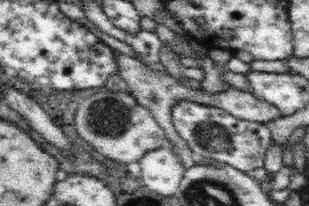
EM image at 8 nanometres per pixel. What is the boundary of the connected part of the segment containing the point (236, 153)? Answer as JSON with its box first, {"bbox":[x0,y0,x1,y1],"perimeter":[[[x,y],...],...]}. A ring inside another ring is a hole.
{"bbox":[172,100,273,174],"perimeter":[[[185,100],[172,108],[172,122],[192,152],[204,158],[225,162],[226,165],[243,170],[247,174],[256,168],[264,168],[264,158],[273,142],[272,133],[264,123],[242,120],[222,108],[197,106]]]}

